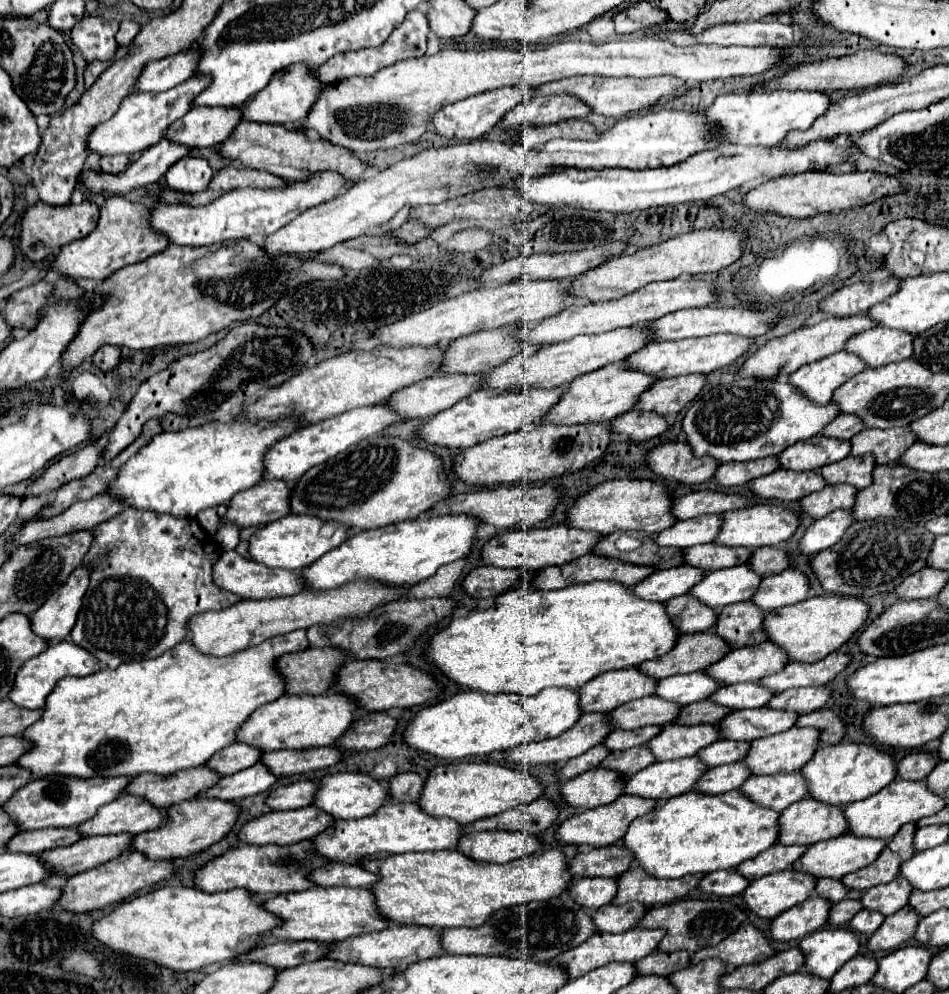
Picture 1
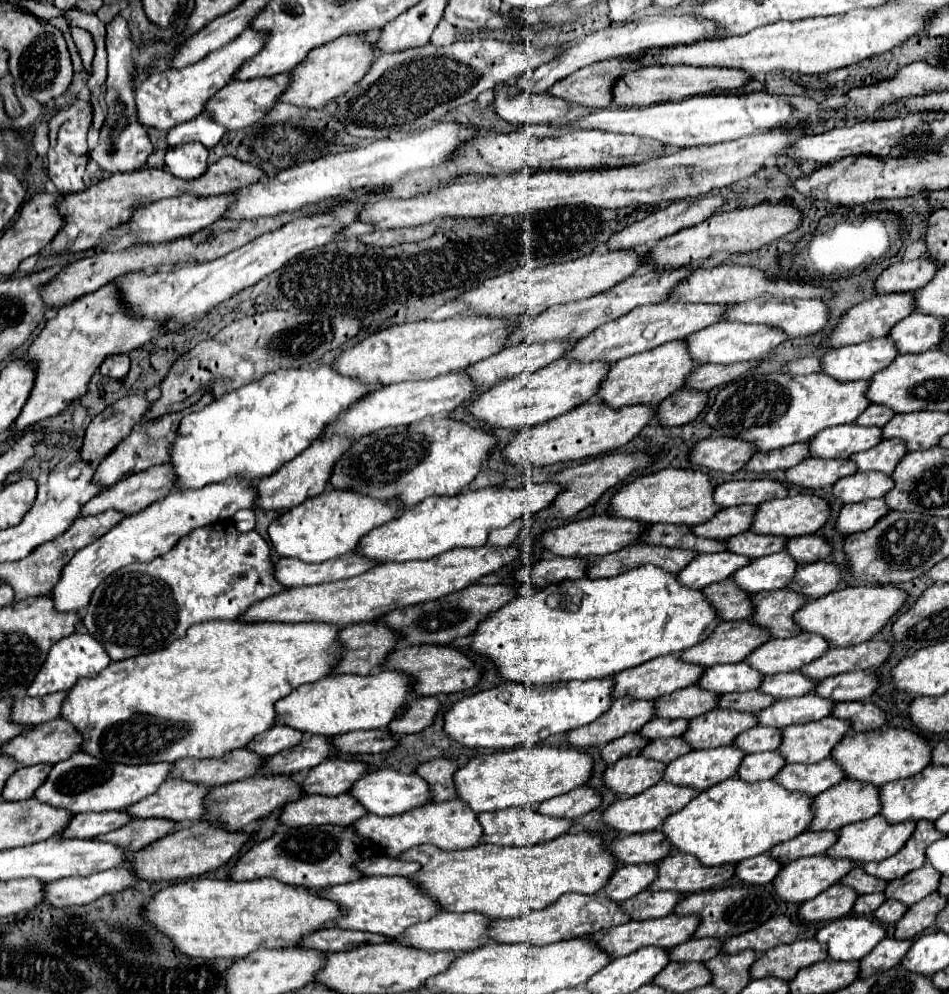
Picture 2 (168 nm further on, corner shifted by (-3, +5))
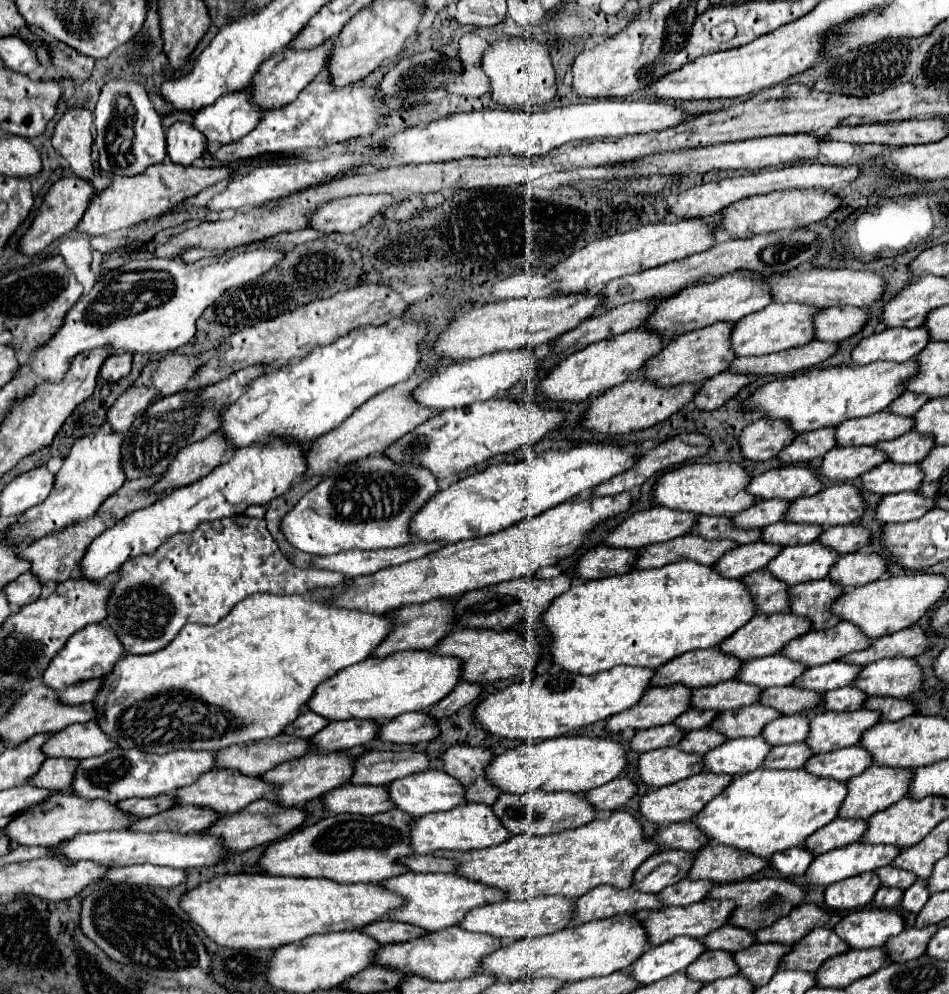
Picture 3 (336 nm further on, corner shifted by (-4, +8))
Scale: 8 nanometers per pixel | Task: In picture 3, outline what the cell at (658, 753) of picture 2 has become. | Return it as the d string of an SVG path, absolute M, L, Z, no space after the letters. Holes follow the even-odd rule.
M700 728L700 730L692 730L684 736L684 740L680 742L680 748L686 752L698 752L698 754L706 754L710 750L714 750L714 746L720 746L726 740L726 736L714 732L714 728Z

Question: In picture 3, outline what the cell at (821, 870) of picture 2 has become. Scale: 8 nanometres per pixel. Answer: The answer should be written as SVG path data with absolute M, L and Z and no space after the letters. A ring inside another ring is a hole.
M866 842L848 844L844 848L816 856L816 860L810 864L806 872L806 880L810 884L830 886L844 878L852 878L864 872L878 870L886 864L892 864L894 856L898 856L898 846L886 844L872 846Z

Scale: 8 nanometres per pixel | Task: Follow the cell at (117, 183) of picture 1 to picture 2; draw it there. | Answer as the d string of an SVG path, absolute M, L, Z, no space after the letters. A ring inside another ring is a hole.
M201 113L199 117L181 123L177 127L173 127L167 133L167 147L175 147L181 143L191 143L191 141L199 141L203 143L207 149L217 145L219 139L225 135L225 129L215 125L207 113Z

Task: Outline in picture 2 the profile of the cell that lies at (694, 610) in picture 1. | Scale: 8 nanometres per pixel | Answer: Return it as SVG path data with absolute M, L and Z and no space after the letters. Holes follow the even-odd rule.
M729 579L711 583L709 587L701 589L701 593L705 595L705 599L709 599L711 607L717 611L719 621L741 621L749 619L753 613L749 595L737 589L735 583L731 583Z

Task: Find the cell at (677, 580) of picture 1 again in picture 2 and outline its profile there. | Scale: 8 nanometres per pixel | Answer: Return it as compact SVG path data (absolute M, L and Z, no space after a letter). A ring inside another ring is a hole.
M711 553L711 555L697 555L681 573L677 573L677 581L683 587L703 589L709 583L723 581L733 575L739 567L747 565L749 557L733 555L733 553Z

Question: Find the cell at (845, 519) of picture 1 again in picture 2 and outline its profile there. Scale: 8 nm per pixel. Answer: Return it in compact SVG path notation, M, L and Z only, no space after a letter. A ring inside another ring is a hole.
M869 499L863 503L851 503L851 505L843 505L839 515L837 515L837 523L835 523L835 531L841 535L851 535L857 531L865 531L869 527L873 527L873 523L883 517L887 513L887 505L883 499Z

